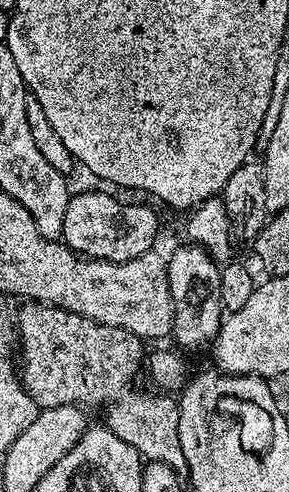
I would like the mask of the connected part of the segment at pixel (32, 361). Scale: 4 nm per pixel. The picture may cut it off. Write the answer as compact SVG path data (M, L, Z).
M27 303L19 313L17 320L17 372L23 382L25 391L35 400L40 409L65 407L66 405L104 405L107 408L106 428L117 435L129 447L139 453L140 458L147 461L165 463L173 472L186 474L185 454L181 451L181 439L178 435L179 406L171 395L160 395L158 392L142 393L131 384L135 376L141 373L145 365L144 342L137 335L125 331L121 327L109 327L105 323L97 323L93 319L85 319L76 313L64 309L44 307L39 303Z

